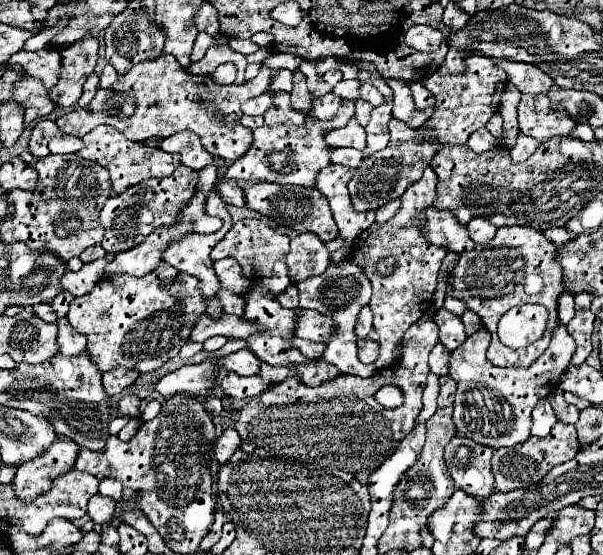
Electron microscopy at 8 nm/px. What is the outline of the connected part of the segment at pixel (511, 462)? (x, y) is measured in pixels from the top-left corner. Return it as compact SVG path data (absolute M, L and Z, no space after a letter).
M558 421L552 429L550 435L546 437L530 437L528 441L514 445L510 449L502 447L492 455L492 469L494 469L494 489L496 491L514 491L514 489L524 489L526 485L534 485L542 481L542 477L554 467L578 453L578 437L576 437L576 427Z

